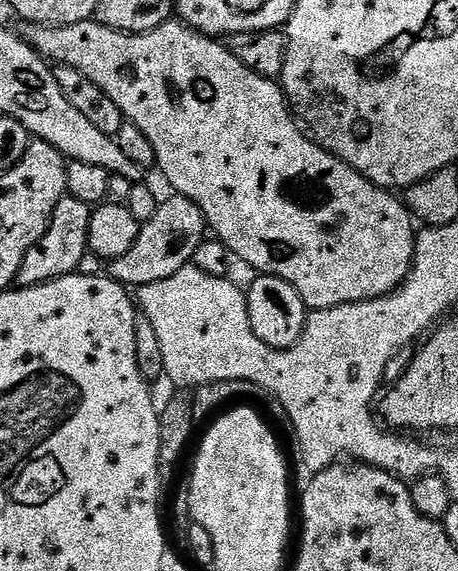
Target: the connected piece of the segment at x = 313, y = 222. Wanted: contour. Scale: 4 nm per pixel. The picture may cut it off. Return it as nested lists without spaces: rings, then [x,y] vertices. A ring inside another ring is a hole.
[[[92,19],[90,21],[82,21],[81,23],[73,23],[72,25],[52,25],[50,27],[35,27],[32,28],[31,37],[29,36],[30,44],[34,45],[38,51],[39,56],[46,59],[51,63],[58,63],[60,65],[68,65],[73,67],[77,71],[81,71],[81,75],[85,75],[89,79],[93,79],[93,83],[97,83],[97,87],[101,87],[101,91],[105,91],[105,95],[109,95],[109,99],[113,99],[113,103],[117,103],[117,107],[121,107],[124,118],[130,124],[136,125],[141,131],[141,135],[145,135],[145,139],[149,139],[149,143],[153,147],[155,152],[155,165],[157,169],[163,172],[163,177],[172,185],[174,192],[180,197],[189,199],[196,205],[196,207],[203,212],[203,219],[207,222],[207,228],[212,234],[221,242],[225,243],[227,250],[233,254],[236,258],[239,257],[247,265],[252,265],[253,268],[259,269],[260,274],[270,275],[272,277],[280,277],[285,279],[285,283],[289,283],[297,291],[297,295],[301,295],[301,299],[307,304],[308,310],[314,311],[317,309],[328,309],[329,307],[337,307],[338,305],[348,305],[349,303],[357,303],[358,301],[368,301],[369,299],[377,299],[381,295],[386,293],[392,293],[394,289],[398,289],[402,285],[403,280],[409,275],[411,270],[411,264],[415,258],[415,239],[417,236],[416,226],[413,224],[413,218],[411,216],[411,210],[407,208],[406,204],[402,200],[399,201],[394,192],[388,191],[375,185],[369,179],[365,179],[359,172],[353,167],[349,167],[340,157],[335,157],[327,149],[323,148],[318,141],[312,139],[304,130],[301,128],[300,122],[293,116],[293,110],[290,105],[287,104],[287,96],[284,95],[282,88],[272,78],[262,77],[257,75],[253,71],[249,71],[249,67],[245,67],[245,63],[241,63],[241,59],[234,52],[231,53],[223,46],[216,38],[209,37],[205,33],[198,33],[197,30],[192,29],[190,25],[184,23],[179,19],[168,19],[163,22],[162,25],[158,25],[156,29],[150,29],[148,33],[121,33],[117,29],[111,29],[108,25],[100,23],[98,20]]]

